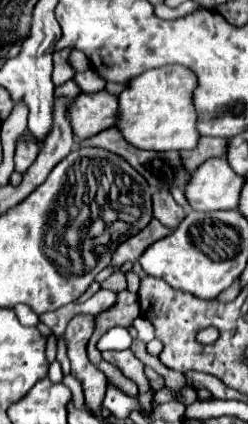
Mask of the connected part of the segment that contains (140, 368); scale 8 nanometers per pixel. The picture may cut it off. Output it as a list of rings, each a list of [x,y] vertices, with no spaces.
[[[124,349],[124,351],[104,351],[102,357],[108,363],[116,365],[128,379],[132,379],[138,385],[138,395],[150,391],[148,379],[144,375],[144,365],[134,357],[134,353],[130,349]]]

